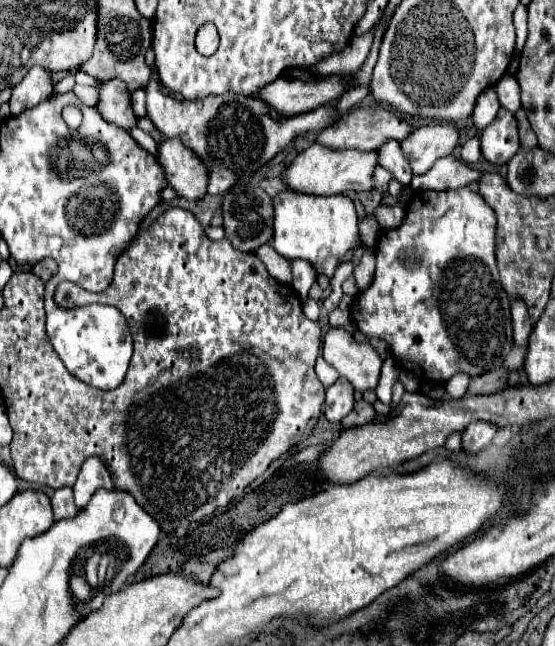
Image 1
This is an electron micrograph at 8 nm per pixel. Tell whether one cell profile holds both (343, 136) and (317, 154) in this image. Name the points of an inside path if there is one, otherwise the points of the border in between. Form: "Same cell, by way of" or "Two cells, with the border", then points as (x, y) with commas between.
Two cells, with the border (317, 142), (319, 144), (324, 145), (324, 147), (335, 150), (355, 149), (359, 152), (379, 150)

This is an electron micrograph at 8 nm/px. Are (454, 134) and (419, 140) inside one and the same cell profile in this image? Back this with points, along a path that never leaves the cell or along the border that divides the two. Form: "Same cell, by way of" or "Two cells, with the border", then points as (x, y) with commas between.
Same cell, by way of (436, 140)

